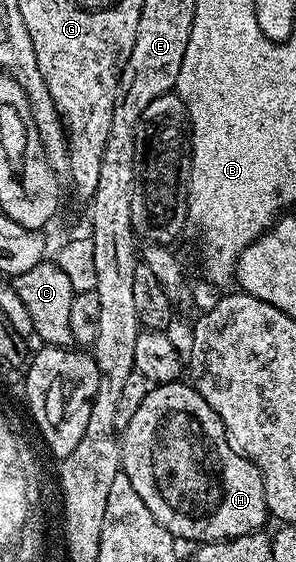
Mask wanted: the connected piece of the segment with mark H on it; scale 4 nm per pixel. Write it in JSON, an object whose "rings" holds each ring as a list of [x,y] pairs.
{"rings":[[[188,381],[162,382],[150,388],[147,396],[143,396],[143,404],[139,404],[135,416],[131,416],[131,424],[127,424],[120,431],[119,441],[121,444],[121,469],[127,476],[127,480],[131,480],[131,488],[135,488],[135,492],[139,492],[139,500],[143,500],[143,504],[147,504],[147,508],[151,508],[151,516],[155,516],[155,520],[159,520],[159,524],[163,524],[163,528],[167,528],[167,532],[172,534],[174,539],[190,538],[193,544],[225,542],[229,538],[258,533],[264,527],[261,525],[264,524],[265,518],[270,517],[260,468],[235,449],[233,443],[229,441],[220,416],[213,411],[211,404],[207,404],[207,400],[203,400],[203,396],[199,396],[199,392]]]}

